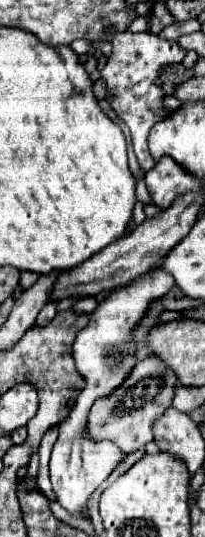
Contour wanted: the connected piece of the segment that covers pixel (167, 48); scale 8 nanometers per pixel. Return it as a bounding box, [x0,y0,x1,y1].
[102,31,186,171]

